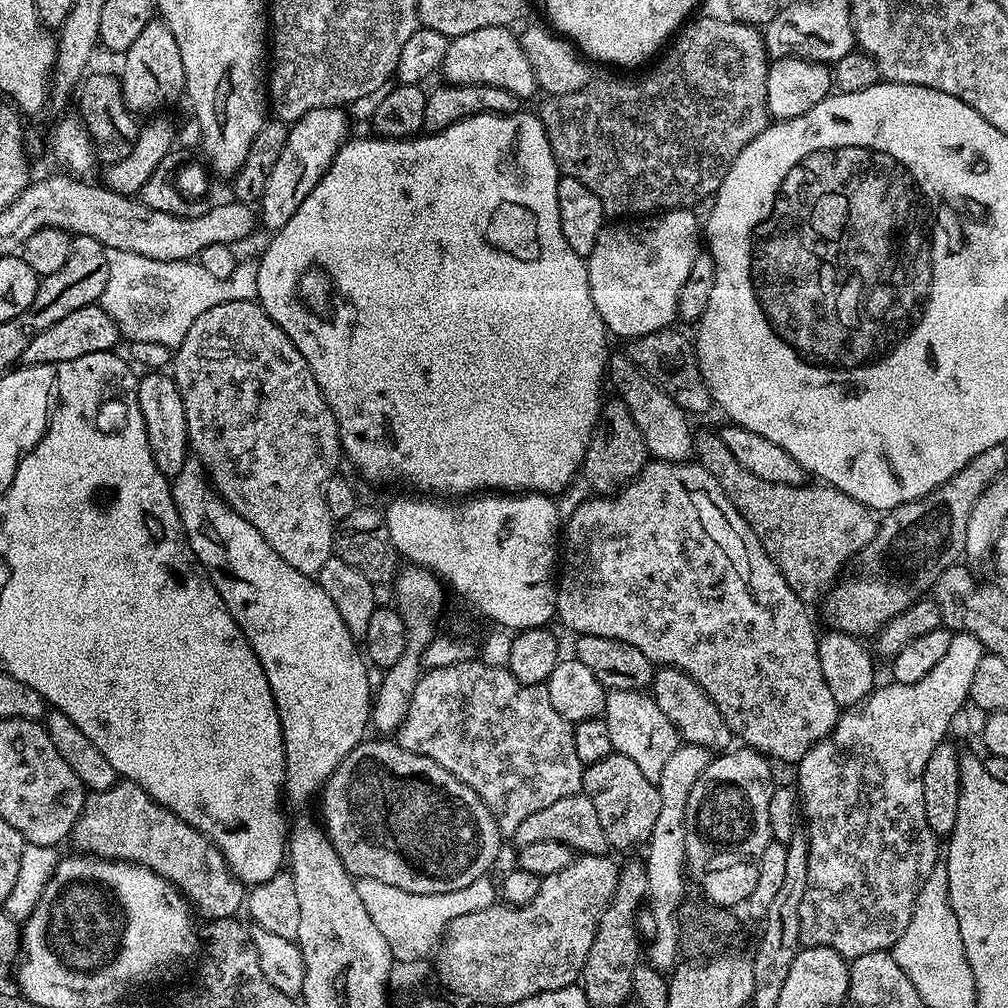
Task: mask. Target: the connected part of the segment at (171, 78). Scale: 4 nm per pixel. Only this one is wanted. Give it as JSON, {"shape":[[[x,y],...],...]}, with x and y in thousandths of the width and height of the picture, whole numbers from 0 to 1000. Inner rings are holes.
{"shape":[[[152,18],[149,26],[145,26],[145,30],[141,30],[141,35],[134,40],[133,46],[122,53],[121,60],[121,86],[128,111],[155,113],[158,112],[155,111],[158,107],[163,107],[166,103],[173,102],[178,95],[184,94],[181,50],[177,50],[177,42],[173,42],[173,34],[169,34],[169,26],[165,26],[162,20]]]}

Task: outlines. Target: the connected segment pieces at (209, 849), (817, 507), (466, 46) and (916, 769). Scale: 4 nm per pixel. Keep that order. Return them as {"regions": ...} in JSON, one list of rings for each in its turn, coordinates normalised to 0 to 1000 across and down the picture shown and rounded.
{"regions":[[[[120,773],[109,784],[87,786],[83,791],[83,803],[77,815],[71,820],[69,837],[74,844],[89,849],[99,849],[102,853],[124,853],[127,857],[139,857],[157,867],[165,876],[177,882],[187,894],[195,910],[203,909],[203,914],[225,913],[235,908],[234,904],[244,897],[244,879],[228,863],[224,851],[199,825],[192,823],[181,812],[160,800],[141,780]]],[[[691,428],[688,452],[700,467],[712,474],[712,482],[716,482],[732,510],[740,514],[744,526],[748,526],[752,538],[756,538],[776,573],[780,573],[784,585],[799,597],[813,596],[815,589],[830,578],[837,559],[852,552],[867,534],[871,516],[866,505],[816,478],[780,482],[744,470],[744,466],[724,450],[724,442],[720,442],[713,428]]],[[[482,26],[482,30],[469,30],[466,34],[458,34],[445,39],[440,66],[439,78],[445,83],[481,83],[482,85],[494,85],[494,89],[506,89],[518,101],[524,101],[528,94],[533,94],[534,84],[530,65],[526,65],[526,60],[522,58],[522,52],[518,50],[515,35],[507,27]]],[[[952,625],[947,628],[942,637],[942,645],[931,656],[931,661],[915,673],[915,677],[906,679],[890,679],[888,677],[874,678],[866,687],[857,693],[854,698],[834,705],[827,724],[815,736],[808,741],[795,752],[789,759],[790,776],[792,781],[792,794],[796,799],[796,813],[800,818],[802,826],[802,842],[804,843],[804,863],[800,871],[800,887],[796,887],[796,899],[794,900],[794,931],[802,938],[820,938],[828,944],[834,944],[839,950],[848,950],[855,946],[867,946],[868,944],[879,944],[885,941],[895,931],[899,919],[903,919],[903,907],[907,907],[907,899],[919,871],[923,871],[925,864],[931,860],[932,851],[935,849],[935,841],[931,838],[931,831],[923,823],[923,815],[919,815],[919,796],[915,792],[917,777],[915,768],[919,764],[919,756],[923,756],[923,748],[932,738],[938,737],[939,726],[944,722],[946,708],[950,708],[953,700],[961,697],[962,677],[966,677],[966,669],[970,666],[970,657],[974,657],[977,650],[968,631],[961,627]]]]}

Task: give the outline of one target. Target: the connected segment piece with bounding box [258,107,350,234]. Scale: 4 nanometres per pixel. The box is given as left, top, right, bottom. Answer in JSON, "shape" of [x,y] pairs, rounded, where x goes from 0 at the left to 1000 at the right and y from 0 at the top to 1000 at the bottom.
{"shape":[[[340,106],[308,109],[308,113],[300,113],[300,117],[289,120],[284,137],[284,145],[280,145],[280,153],[272,169],[268,169],[268,177],[264,177],[264,188],[260,188],[260,196],[256,200],[256,222],[259,227],[267,226],[273,232],[304,200],[308,188],[327,169],[327,161],[335,153],[335,149],[346,138],[345,115]]]}

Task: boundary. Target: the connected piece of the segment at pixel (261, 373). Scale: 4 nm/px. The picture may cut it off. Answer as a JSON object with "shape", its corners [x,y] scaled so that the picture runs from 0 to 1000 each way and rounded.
{"shape":[[[254,298],[220,300],[220,304],[208,304],[208,308],[196,312],[196,315],[192,315],[192,323],[188,323],[185,335],[181,335],[181,339],[173,347],[169,372],[177,383],[177,391],[181,391],[181,403],[185,403],[185,423],[187,424],[187,438],[189,447],[192,449],[193,455],[202,461],[206,475],[215,490],[240,514],[244,514],[244,518],[248,518],[248,522],[252,522],[258,527],[260,534],[264,534],[264,538],[268,538],[272,550],[276,550],[276,554],[280,554],[280,558],[288,558],[288,562],[292,562],[292,565],[296,565],[300,569],[311,573],[316,572],[319,562],[323,562],[323,558],[331,551],[329,546],[331,517],[327,506],[323,506],[321,483],[323,478],[327,478],[329,472],[334,471],[336,464],[333,463],[336,462],[337,456],[339,460],[339,445],[337,443],[337,425],[333,421],[331,411],[308,367],[304,355],[300,351],[296,351],[296,343],[292,343],[292,339],[288,339],[288,335],[276,323],[276,319],[272,319],[272,315],[268,315],[266,307],[261,306]]]}

